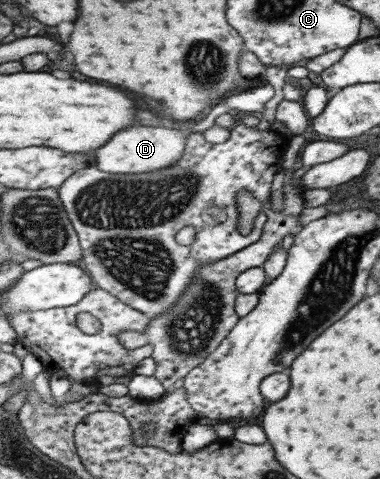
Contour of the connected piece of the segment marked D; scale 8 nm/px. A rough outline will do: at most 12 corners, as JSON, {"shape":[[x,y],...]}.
{"shape":[[129,126],[92,152],[108,174],[180,160],[188,130]]}

